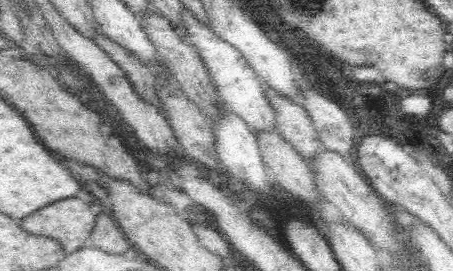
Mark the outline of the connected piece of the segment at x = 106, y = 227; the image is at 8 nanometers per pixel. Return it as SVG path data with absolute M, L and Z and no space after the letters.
M105 209L99 215L91 245L105 249L105 251L113 251L113 253L125 253L127 249L133 247L131 239L125 235L123 227L119 225L119 221L113 217L113 213L109 209Z

